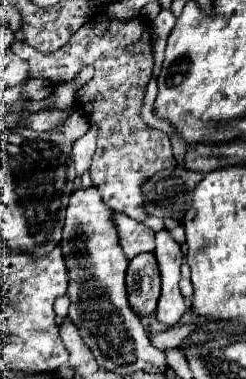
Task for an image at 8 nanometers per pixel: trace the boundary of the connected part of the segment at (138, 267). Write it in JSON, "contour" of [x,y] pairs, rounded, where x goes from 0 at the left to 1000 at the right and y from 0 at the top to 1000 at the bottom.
{"contour":[[[565,670],[541,686],[524,686],[508,755],[533,818],[565,839],[622,834],[654,760],[646,707],[622,670]]]}

